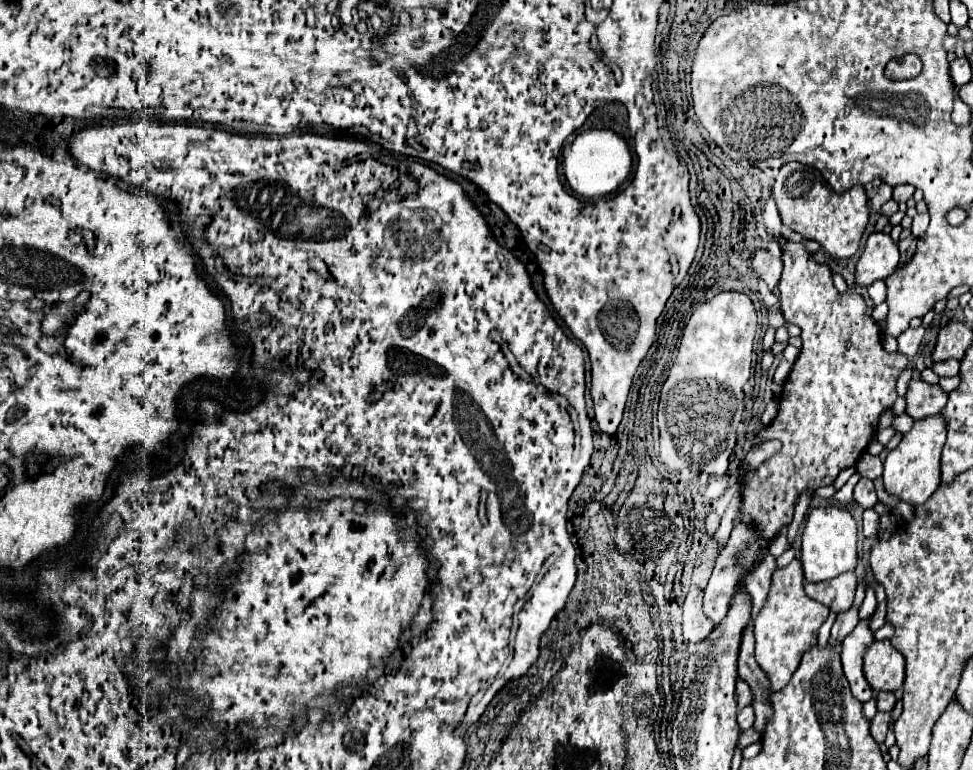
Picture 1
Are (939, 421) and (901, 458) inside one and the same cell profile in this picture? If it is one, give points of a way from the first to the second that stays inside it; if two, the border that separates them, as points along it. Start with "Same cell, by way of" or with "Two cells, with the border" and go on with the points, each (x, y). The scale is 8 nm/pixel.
Same cell, by way of (920, 436)

